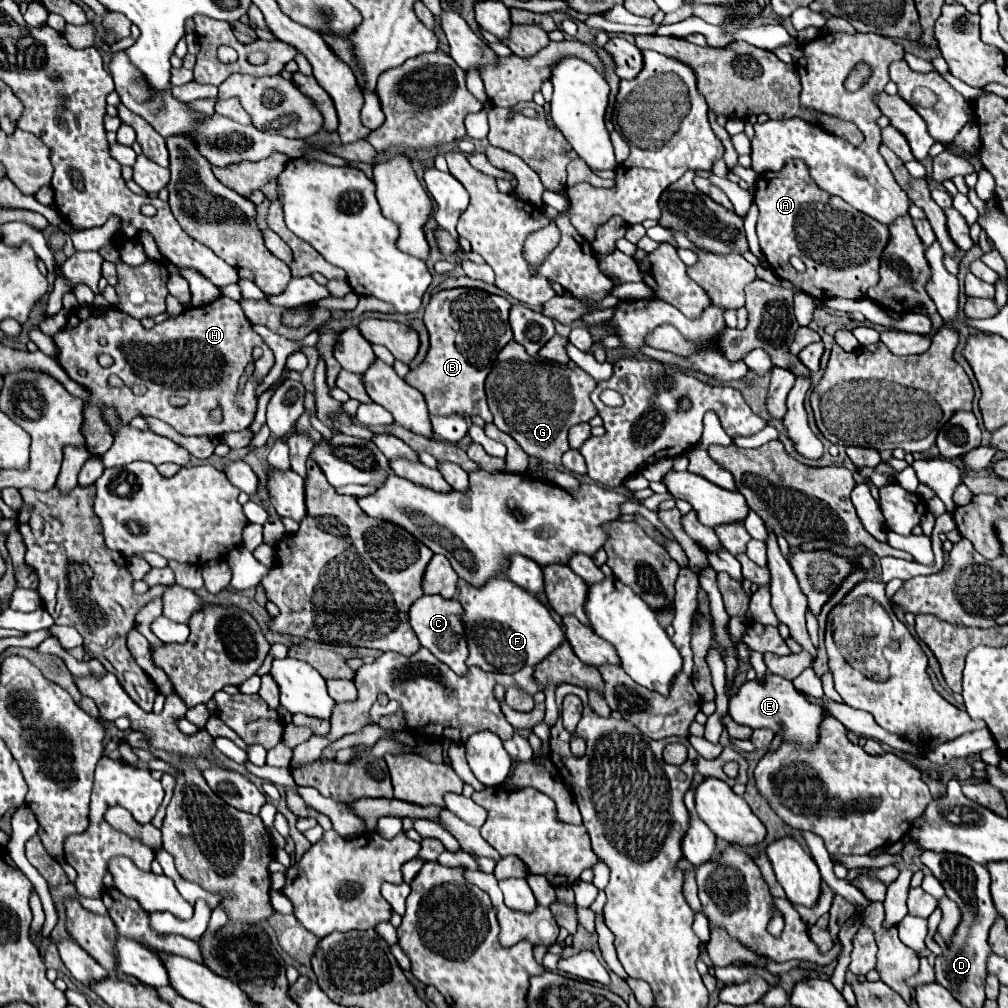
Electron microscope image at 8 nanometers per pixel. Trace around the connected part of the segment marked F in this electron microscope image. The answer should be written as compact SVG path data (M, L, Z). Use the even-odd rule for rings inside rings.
M492 577L484 583L484 587L462 583L458 591L458 601L464 609L462 623L470 651L466 659L468 667L512 675L520 667L538 665L564 641L564 631L552 619L550 611L532 593L508 583L504 577Z

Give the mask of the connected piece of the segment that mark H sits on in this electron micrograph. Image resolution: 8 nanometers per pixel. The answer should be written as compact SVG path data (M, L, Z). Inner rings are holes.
M218 297L208 307L200 309L186 309L178 317L172 317L164 323L154 325L152 329L144 329L140 321L132 319L130 315L118 311L116 307L78 307L70 313L68 323L62 331L58 331L54 337L54 343L58 347L56 361L60 367L68 373L70 379L80 383L84 389L88 389L90 399L84 403L84 423L82 423L82 435L86 439L86 447L94 455L104 455L114 439L114 429L106 423L104 411L114 409L122 423L128 423L132 417L158 417L172 425L182 435L214 435L220 437L224 431L242 431L250 427L254 415L256 415L256 395L254 389L262 383L264 375L274 365L274 355L270 347L260 339L260 335L252 329L252 323L244 315L240 303L228 297ZM254 345L260 345L264 349L264 355L260 359L252 357ZM98 353L110 353L114 363L112 367L100 367L96 361ZM248 365L254 365L252 377L244 383L244 389L240 391L240 377L244 375L244 369ZM110 377L118 377L120 383L110 383ZM220 409L222 421L210 421L210 411Z

